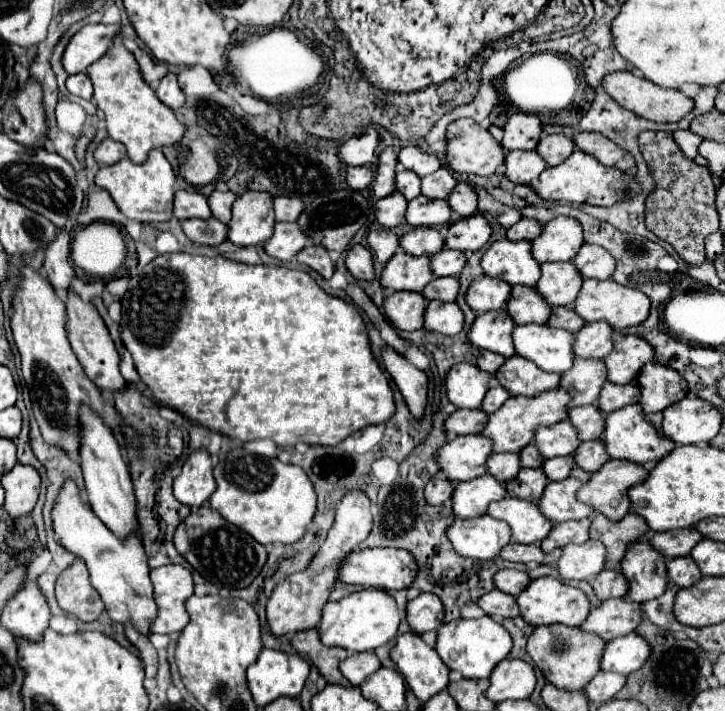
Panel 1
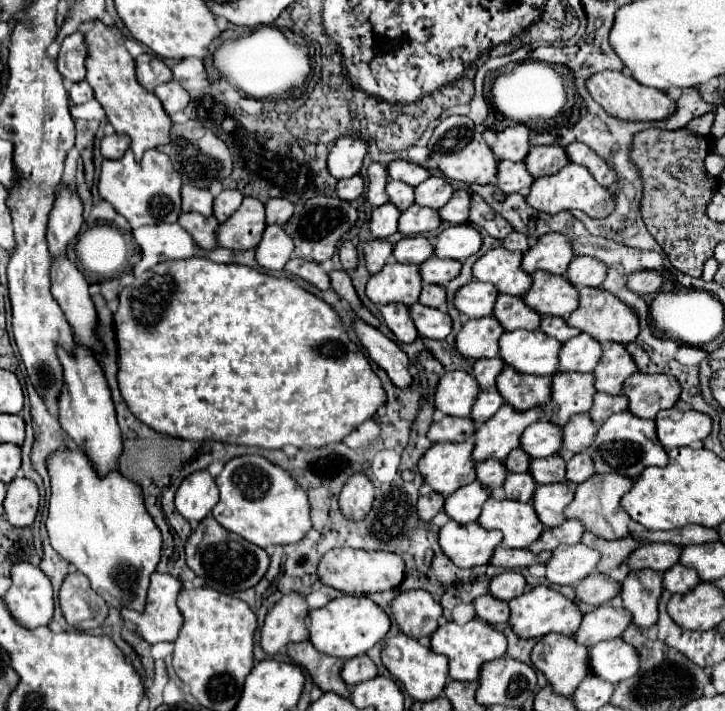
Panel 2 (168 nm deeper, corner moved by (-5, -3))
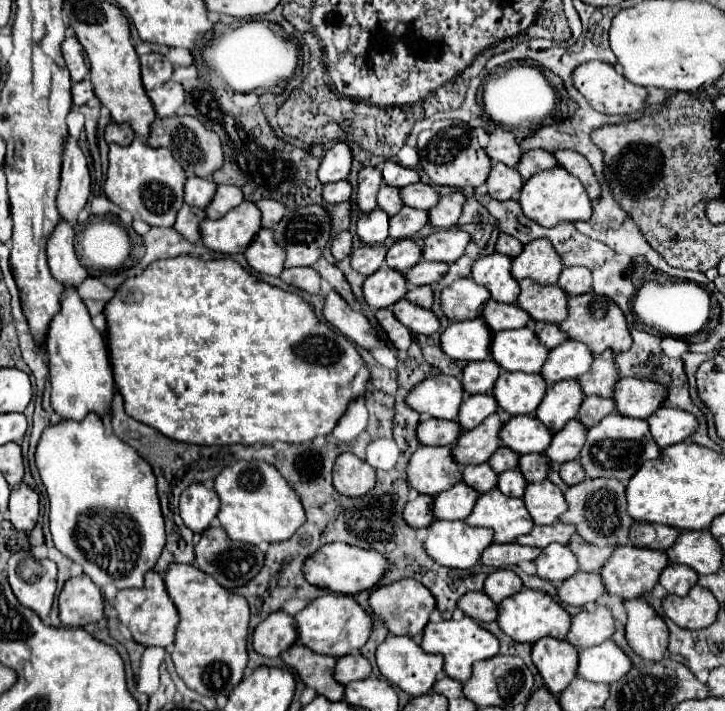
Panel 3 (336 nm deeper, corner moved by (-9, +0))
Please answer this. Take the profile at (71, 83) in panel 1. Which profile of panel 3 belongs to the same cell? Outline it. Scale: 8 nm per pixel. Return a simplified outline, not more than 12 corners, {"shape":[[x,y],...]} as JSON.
{"shape":[[89,80],[73,84],[71,98],[75,106],[87,104],[93,94]]}

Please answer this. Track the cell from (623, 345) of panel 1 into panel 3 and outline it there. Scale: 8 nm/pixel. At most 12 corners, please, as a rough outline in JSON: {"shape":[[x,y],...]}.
{"shape":[[613,352],[595,356],[577,378],[585,396],[613,394]]}

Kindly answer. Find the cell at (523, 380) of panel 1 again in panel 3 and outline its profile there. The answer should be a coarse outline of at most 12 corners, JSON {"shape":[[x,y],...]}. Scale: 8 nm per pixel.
{"shape":[[501,372],[493,396],[511,416],[533,414],[545,396],[541,376]]}

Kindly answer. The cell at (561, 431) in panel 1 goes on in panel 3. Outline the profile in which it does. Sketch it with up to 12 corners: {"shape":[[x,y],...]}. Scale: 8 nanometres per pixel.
{"shape":[[511,416],[499,438],[507,448],[545,452],[551,432],[535,416]]}

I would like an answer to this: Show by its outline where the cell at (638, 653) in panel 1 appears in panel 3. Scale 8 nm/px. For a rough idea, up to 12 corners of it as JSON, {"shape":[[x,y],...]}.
{"shape":[[611,640],[579,650],[577,676],[611,684],[631,668]]}

